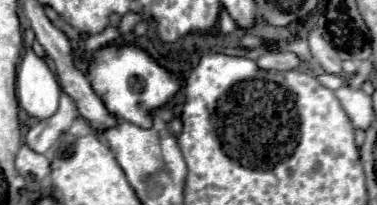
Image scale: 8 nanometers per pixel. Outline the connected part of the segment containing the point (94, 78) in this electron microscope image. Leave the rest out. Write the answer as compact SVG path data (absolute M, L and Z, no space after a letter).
M108 43L92 53L88 61L88 77L92 91L102 99L106 109L142 129L152 127L154 113L162 109L166 103L174 99L180 91L182 81L180 75L162 67L148 51L138 47L136 43Z

